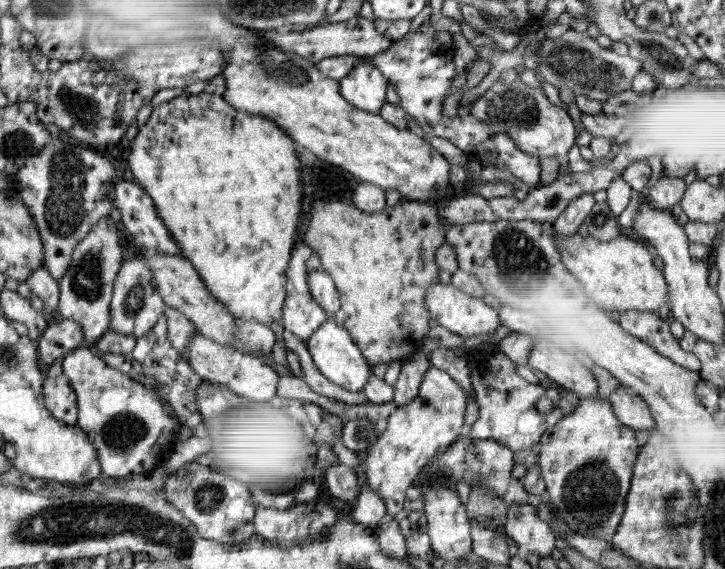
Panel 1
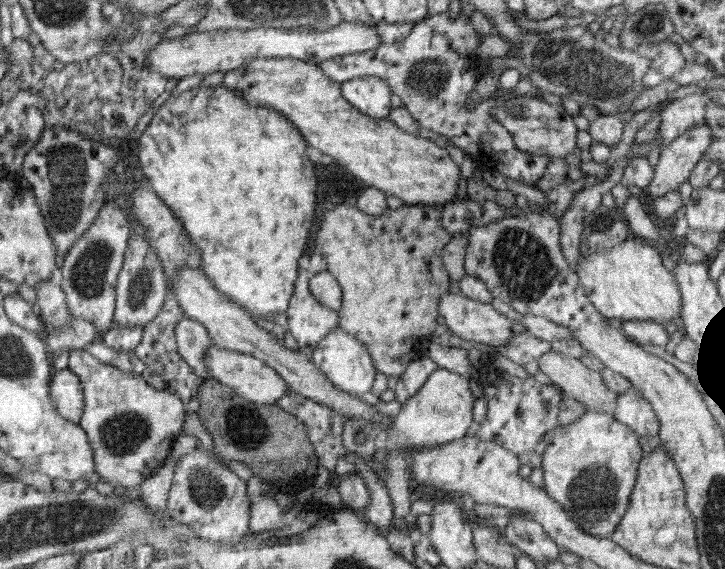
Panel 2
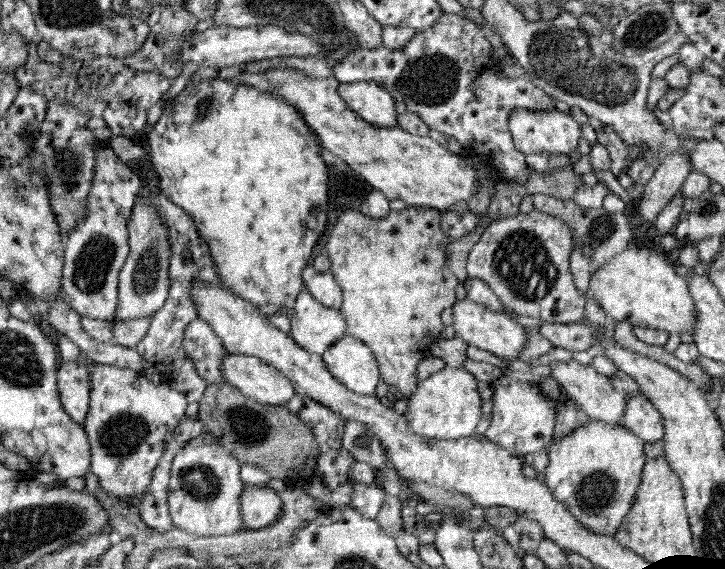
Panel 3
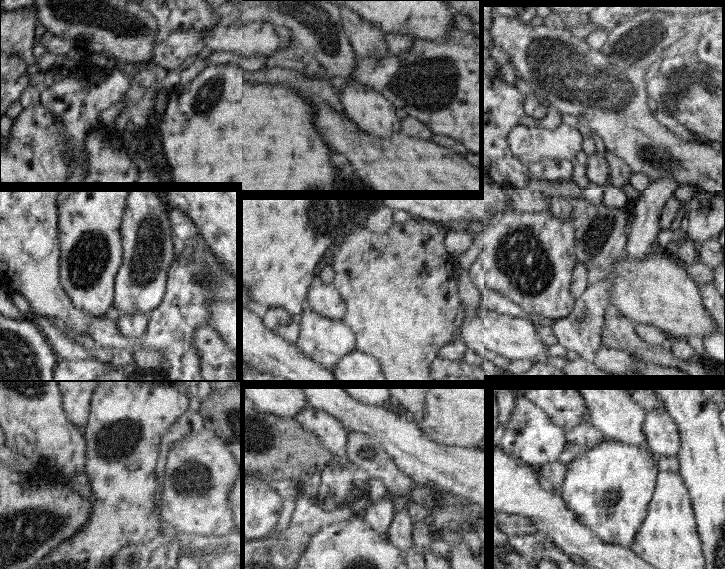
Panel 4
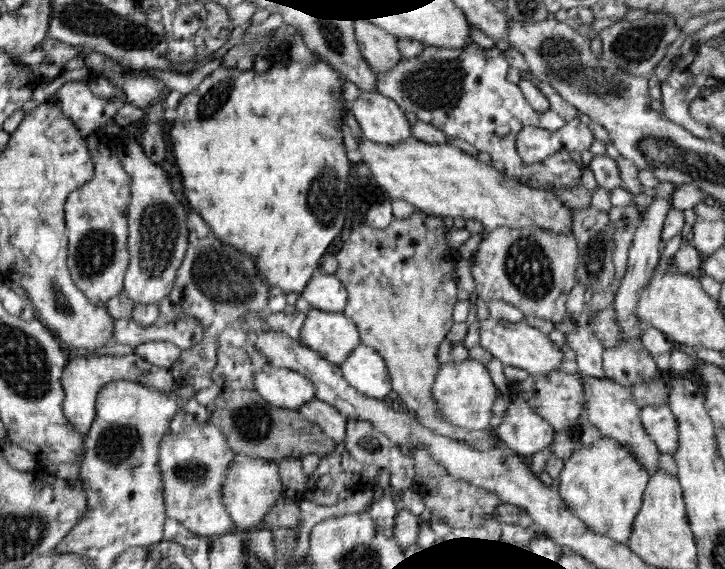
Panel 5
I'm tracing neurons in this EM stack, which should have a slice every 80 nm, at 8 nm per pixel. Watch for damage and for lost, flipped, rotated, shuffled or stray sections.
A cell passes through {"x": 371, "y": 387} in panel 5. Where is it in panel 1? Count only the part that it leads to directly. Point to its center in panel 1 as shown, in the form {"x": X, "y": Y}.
{"x": 336, "y": 355}

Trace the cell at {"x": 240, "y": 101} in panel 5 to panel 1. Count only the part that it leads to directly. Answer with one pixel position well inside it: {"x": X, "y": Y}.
{"x": 227, "y": 184}

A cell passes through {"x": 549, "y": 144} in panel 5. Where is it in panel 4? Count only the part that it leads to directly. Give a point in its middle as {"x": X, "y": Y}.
{"x": 531, "y": 145}

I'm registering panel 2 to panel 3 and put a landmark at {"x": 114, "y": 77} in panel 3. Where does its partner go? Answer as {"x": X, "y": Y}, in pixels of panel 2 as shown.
{"x": 114, "y": 77}

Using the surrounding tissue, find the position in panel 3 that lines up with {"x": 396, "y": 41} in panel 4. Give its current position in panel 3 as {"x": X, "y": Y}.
{"x": 401, "y": 40}

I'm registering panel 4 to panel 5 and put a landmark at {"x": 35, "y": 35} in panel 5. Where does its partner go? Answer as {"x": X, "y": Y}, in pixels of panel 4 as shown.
{"x": 35, "y": 26}

